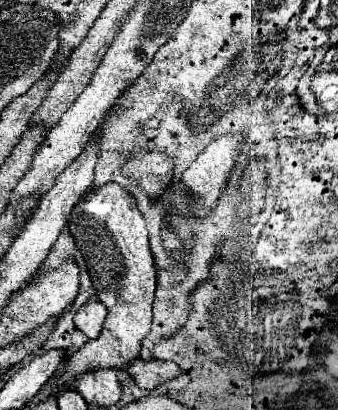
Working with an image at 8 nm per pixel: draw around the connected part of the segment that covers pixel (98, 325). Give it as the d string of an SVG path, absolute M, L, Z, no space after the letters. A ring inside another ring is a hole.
M94 301L94 303L84 303L76 315L74 315L74 323L76 327L90 339L96 339L102 331L102 325L104 325L104 319L106 319L106 307L100 303L100 301Z

